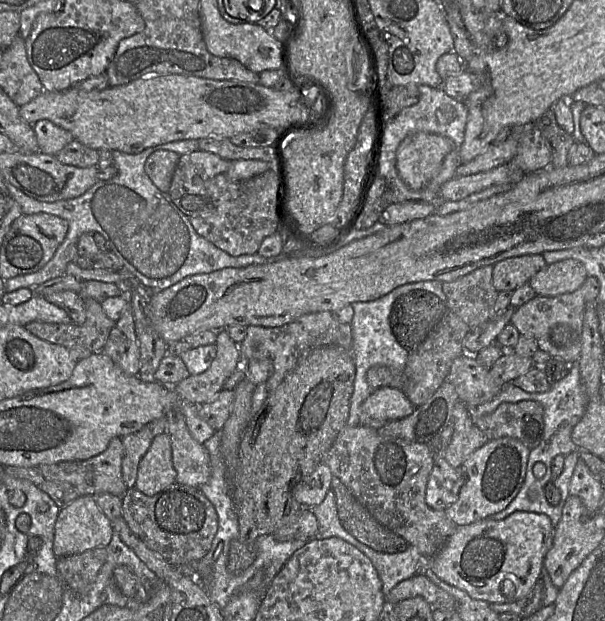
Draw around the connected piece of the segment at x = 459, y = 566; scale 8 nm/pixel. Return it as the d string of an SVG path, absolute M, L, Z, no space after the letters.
M516 511L502 520L485 518L460 526L434 557L428 557L431 558L432 572L473 599L490 605L514 602L525 596L540 580L545 556L553 544L555 528L546 514L525 511Z

